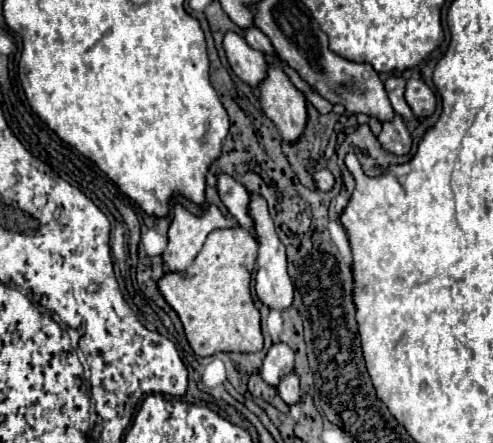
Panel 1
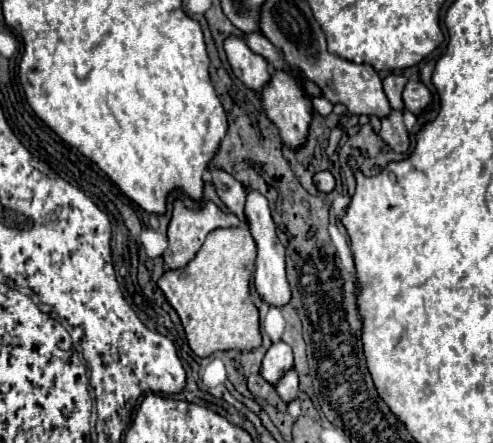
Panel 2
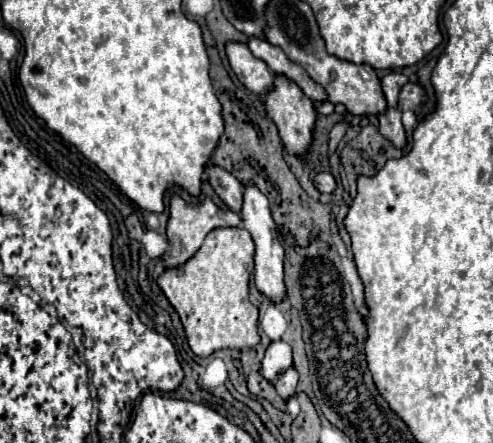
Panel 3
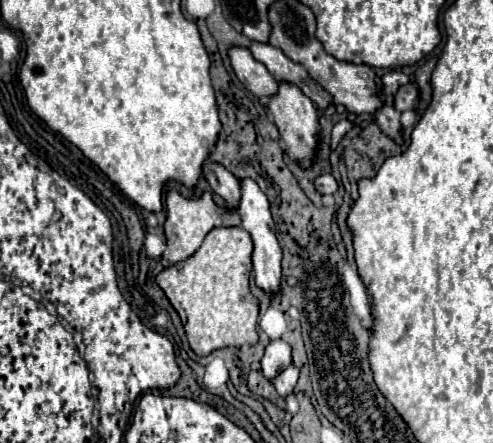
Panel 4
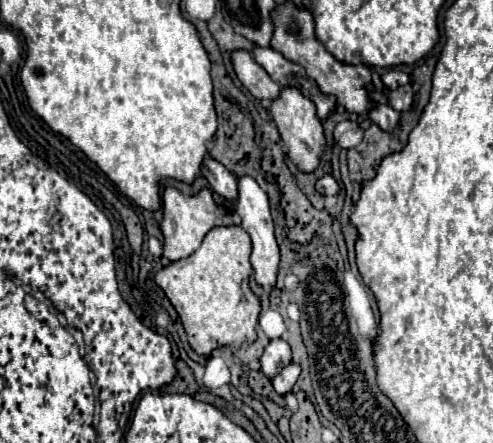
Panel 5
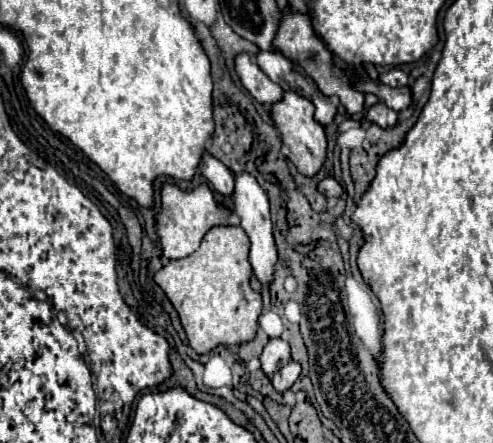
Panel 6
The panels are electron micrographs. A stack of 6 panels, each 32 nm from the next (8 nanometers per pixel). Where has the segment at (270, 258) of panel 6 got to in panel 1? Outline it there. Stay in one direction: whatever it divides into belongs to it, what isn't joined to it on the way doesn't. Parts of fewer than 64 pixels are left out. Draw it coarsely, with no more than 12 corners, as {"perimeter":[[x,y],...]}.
{"perimeter":[[250,194],[258,242],[256,294],[274,310],[292,304],[286,248],[268,204]]}

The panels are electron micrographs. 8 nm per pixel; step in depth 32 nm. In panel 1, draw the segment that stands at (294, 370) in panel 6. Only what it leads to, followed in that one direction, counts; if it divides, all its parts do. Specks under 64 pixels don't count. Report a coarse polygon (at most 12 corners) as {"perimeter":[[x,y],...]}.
{"perimeter":[[284,376],[276,386],[278,396],[290,406],[300,400],[298,376]]}

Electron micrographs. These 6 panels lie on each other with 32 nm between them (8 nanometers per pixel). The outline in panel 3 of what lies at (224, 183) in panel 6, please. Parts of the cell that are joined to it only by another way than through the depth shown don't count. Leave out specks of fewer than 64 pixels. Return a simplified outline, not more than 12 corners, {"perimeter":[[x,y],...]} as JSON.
{"perimeter":[[206,164],[208,182],[234,212],[240,212],[242,182],[228,170]]}

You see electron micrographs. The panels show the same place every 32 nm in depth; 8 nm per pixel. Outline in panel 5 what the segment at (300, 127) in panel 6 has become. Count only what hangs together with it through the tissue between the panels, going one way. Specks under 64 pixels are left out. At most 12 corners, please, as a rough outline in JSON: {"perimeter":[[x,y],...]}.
{"perimeter":[[298,88],[270,104],[288,158],[314,172],[326,148],[316,106]]}

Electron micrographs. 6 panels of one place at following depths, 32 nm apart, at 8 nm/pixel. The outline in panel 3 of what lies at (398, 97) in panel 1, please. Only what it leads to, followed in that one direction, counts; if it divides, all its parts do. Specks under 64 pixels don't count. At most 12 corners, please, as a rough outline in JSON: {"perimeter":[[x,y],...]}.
{"perimeter":[[400,72],[382,78],[382,92],[388,106],[396,106],[396,96],[408,78]]}

